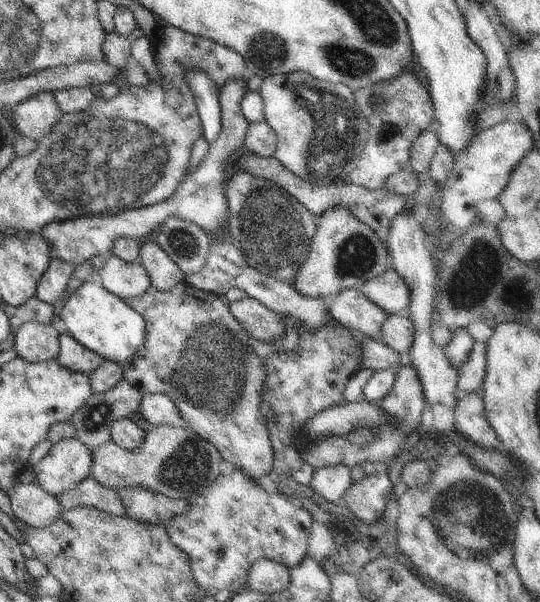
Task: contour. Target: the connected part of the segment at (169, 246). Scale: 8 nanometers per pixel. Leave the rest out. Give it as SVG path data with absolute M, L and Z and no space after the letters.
M178 216L169 217L153 238L186 277L197 274L206 265L211 238L198 224Z

